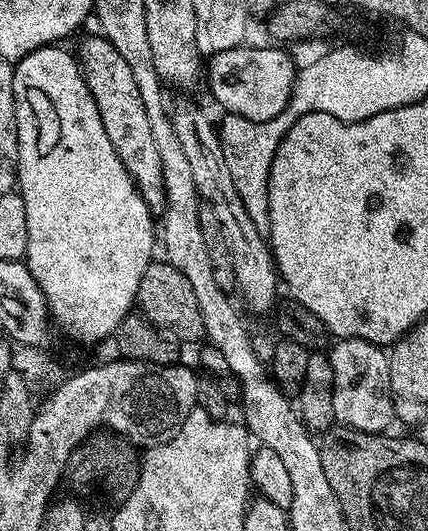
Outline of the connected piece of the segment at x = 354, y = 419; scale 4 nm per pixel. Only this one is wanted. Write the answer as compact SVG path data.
M346 337L332 342L333 350L327 356L331 363L331 371L335 371L333 384L333 402L335 418L346 429L358 429L364 433L385 433L389 424L394 424L393 399L389 392L389 359L390 354L382 346L372 345L363 339Z

